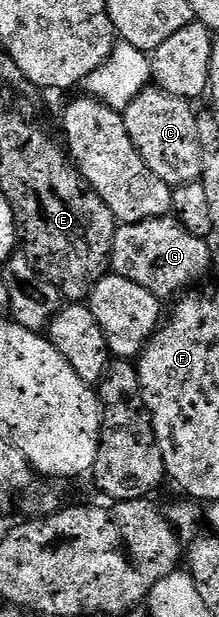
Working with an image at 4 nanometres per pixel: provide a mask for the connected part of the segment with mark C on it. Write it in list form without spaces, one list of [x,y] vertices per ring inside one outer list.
[[[146,87],[122,111],[126,131],[146,167],[173,187],[200,180],[202,151],[198,147],[197,110],[193,102],[171,97],[166,91]]]

